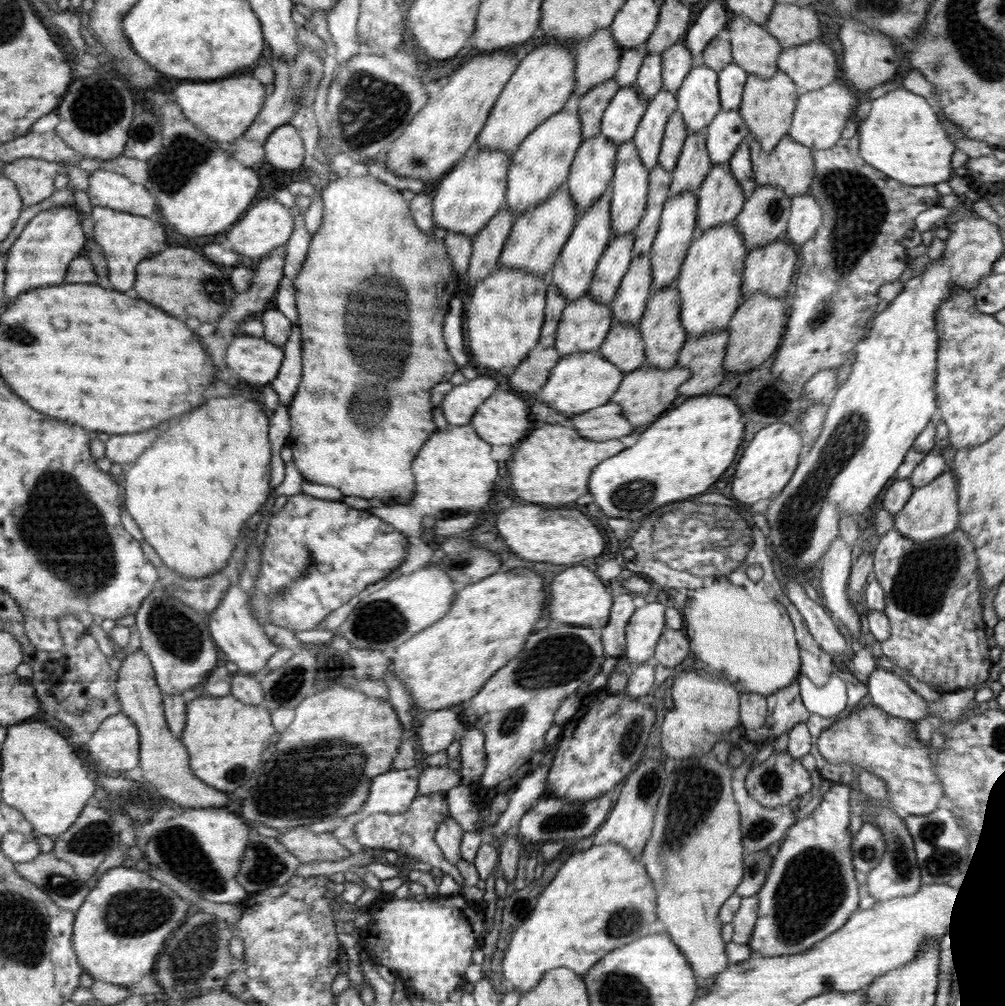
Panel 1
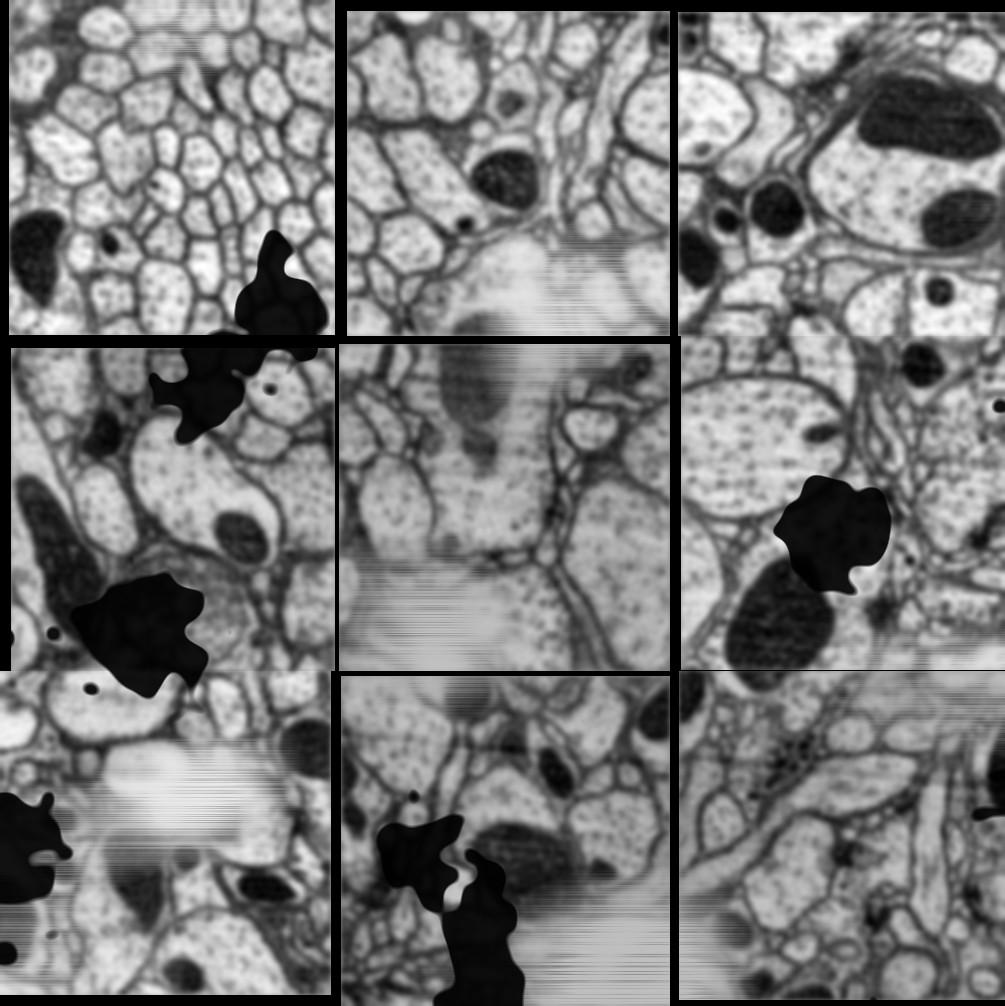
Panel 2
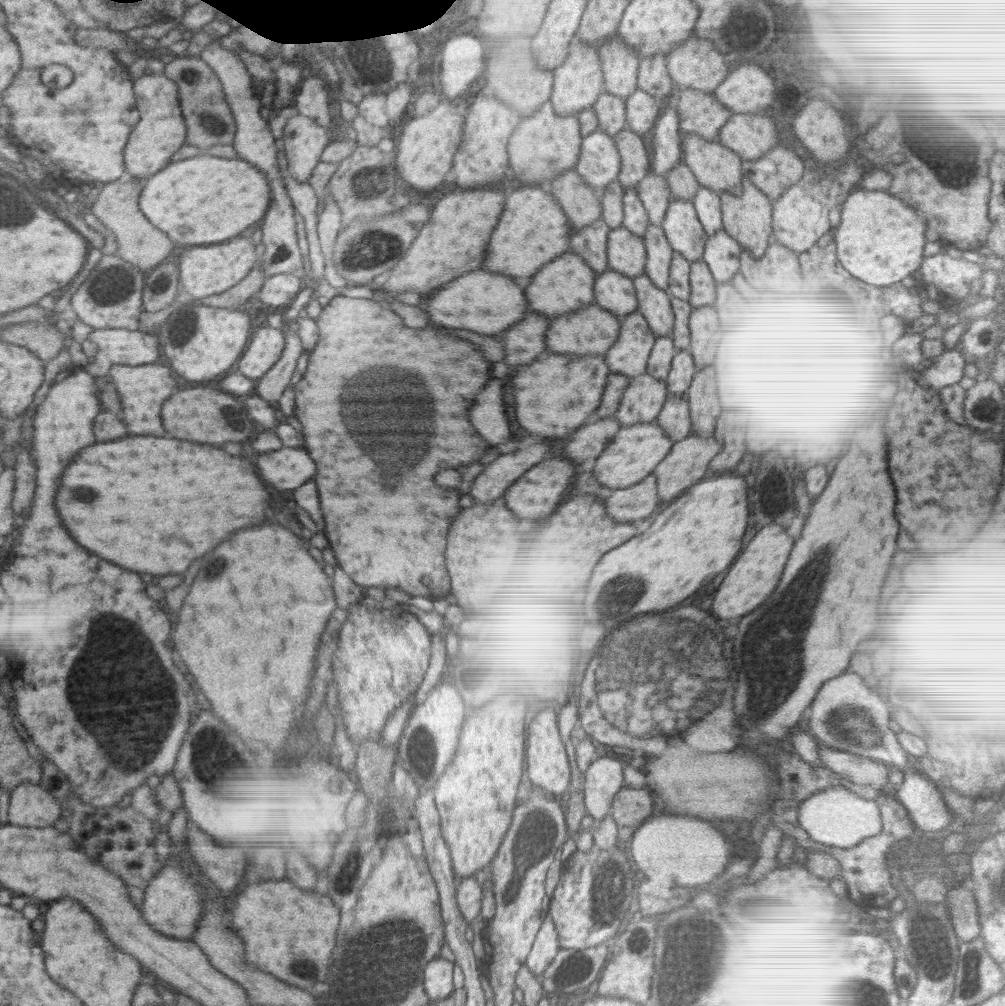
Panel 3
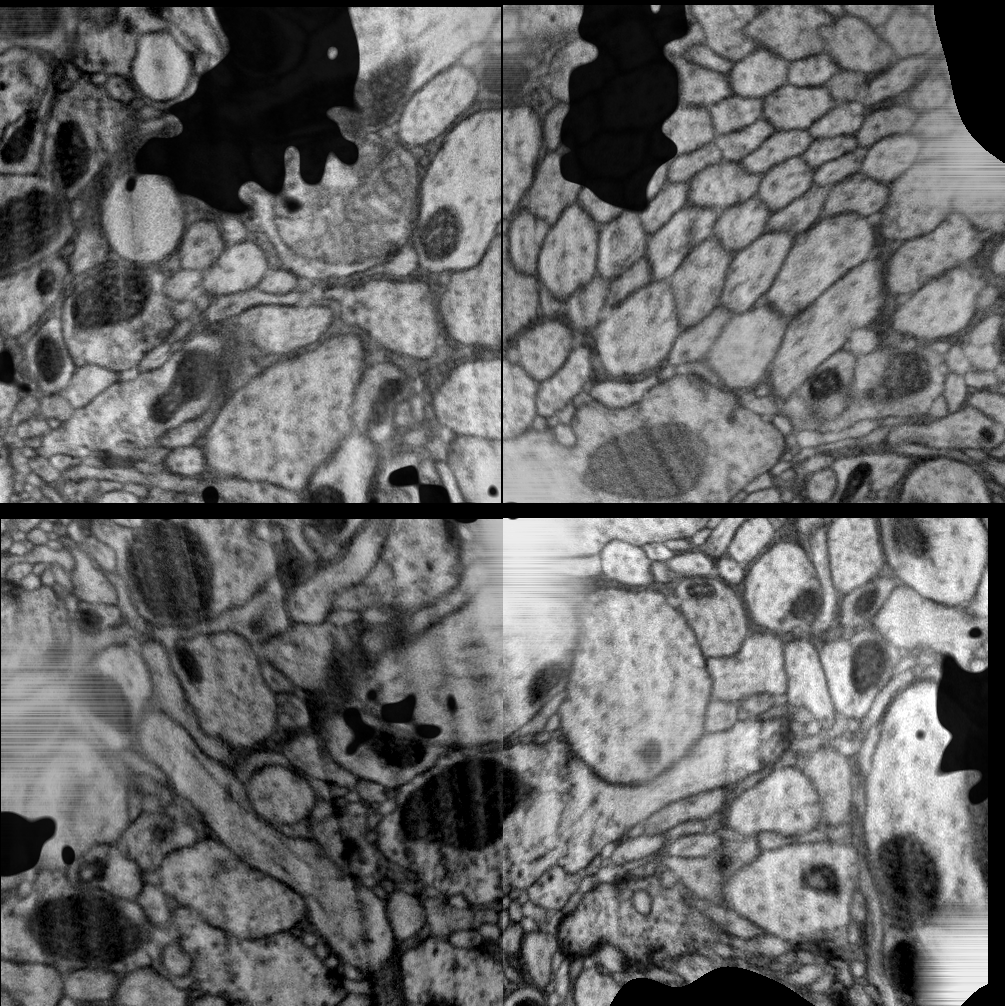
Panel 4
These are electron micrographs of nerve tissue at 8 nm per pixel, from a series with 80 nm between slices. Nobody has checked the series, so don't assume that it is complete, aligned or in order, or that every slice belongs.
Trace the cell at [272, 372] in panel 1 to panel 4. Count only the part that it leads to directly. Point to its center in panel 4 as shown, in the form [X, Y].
[626, 564]

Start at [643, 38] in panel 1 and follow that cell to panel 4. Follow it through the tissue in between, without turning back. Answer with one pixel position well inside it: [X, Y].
[887, 158]

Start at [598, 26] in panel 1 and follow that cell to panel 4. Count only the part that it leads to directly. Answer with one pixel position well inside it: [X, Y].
[919, 202]

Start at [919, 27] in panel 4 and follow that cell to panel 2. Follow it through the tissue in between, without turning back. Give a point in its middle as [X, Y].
[152, 53]

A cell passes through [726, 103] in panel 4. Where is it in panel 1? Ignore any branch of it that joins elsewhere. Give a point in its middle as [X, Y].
[693, 165]

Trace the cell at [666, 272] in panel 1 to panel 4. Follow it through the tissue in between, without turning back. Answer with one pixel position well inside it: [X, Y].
[688, 127]

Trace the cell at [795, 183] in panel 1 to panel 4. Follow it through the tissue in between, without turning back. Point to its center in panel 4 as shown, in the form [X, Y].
[722, 10]

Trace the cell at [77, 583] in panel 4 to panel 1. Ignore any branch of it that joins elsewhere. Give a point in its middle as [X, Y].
[308, 847]

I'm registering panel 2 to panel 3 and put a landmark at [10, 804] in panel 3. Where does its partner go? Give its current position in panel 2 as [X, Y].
[878, 729]

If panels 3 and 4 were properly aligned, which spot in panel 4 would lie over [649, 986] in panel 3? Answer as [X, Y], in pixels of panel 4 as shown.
[3, 279]

